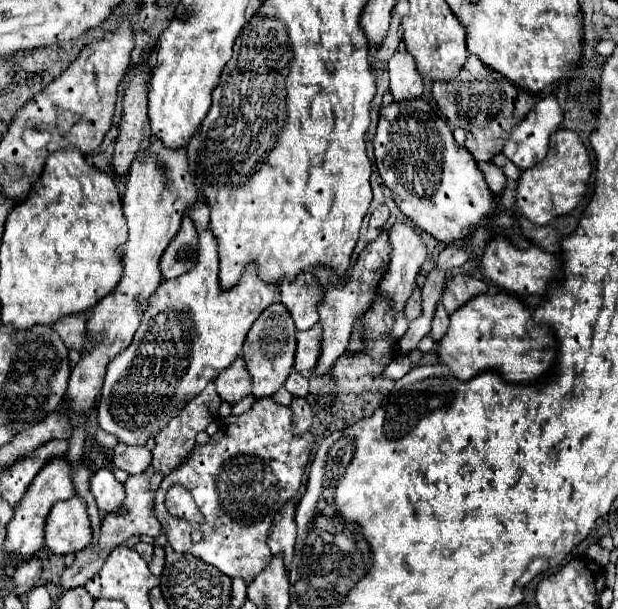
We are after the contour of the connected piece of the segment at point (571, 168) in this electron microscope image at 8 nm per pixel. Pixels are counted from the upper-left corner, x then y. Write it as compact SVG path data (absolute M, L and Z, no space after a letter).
M559 129L549 139L549 151L543 161L531 169L521 171L517 181L517 201L515 207L519 213L535 225L545 225L553 217L565 215L577 207L577 203L587 193L587 183L591 177L591 161L581 139L567 129Z

